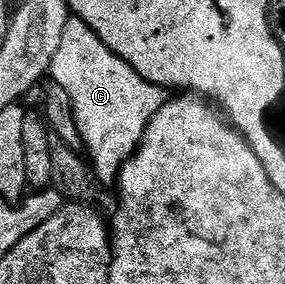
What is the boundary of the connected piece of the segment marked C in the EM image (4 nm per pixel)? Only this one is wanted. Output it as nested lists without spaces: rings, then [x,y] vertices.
[[[71,16],[56,59],[52,59],[49,76],[72,98],[76,123],[80,127],[85,156],[94,168],[100,184],[114,187],[124,163],[133,157],[146,134],[148,123],[168,99],[167,90],[144,80],[120,55],[113,53],[84,23],[84,19]]]

